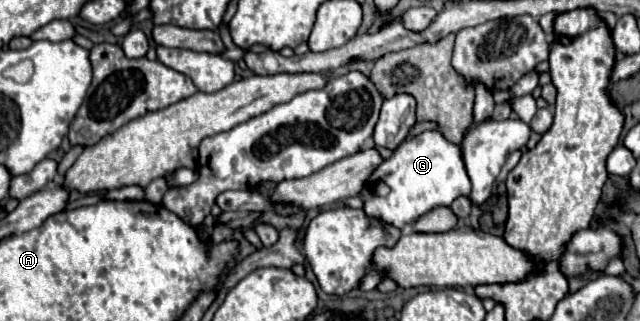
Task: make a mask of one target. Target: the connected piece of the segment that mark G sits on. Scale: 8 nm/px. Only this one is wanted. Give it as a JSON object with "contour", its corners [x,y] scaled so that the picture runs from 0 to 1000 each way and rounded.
{"contour":[[[663,408],[644,433],[628,439],[613,489],[600,495],[578,558],[572,558],[563,620],[569,626],[569,657],[575,676],[609,695],[616,707],[631,707],[634,695],[650,695],[650,682],[678,645],[703,639],[713,614],[734,601],[734,558],[725,526],[719,458],[697,439],[684,408]]]}

